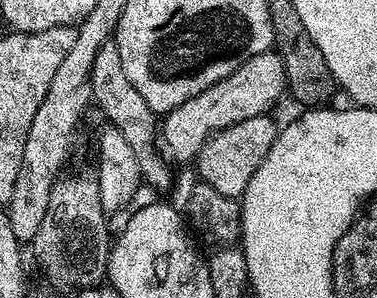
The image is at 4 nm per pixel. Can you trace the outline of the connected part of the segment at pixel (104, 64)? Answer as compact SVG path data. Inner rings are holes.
M110 39L101 46L95 61L93 61L89 81L94 104L98 104L104 115L109 119L107 121L123 133L127 145L130 145L135 153L144 184L156 188L158 192L165 193L165 190L173 183L171 173L173 169L169 161L157 148L157 120L155 121L157 117L155 112L147 106L143 97L139 95L139 91L128 80L126 73L123 72L123 61L120 60L118 47L114 40Z

